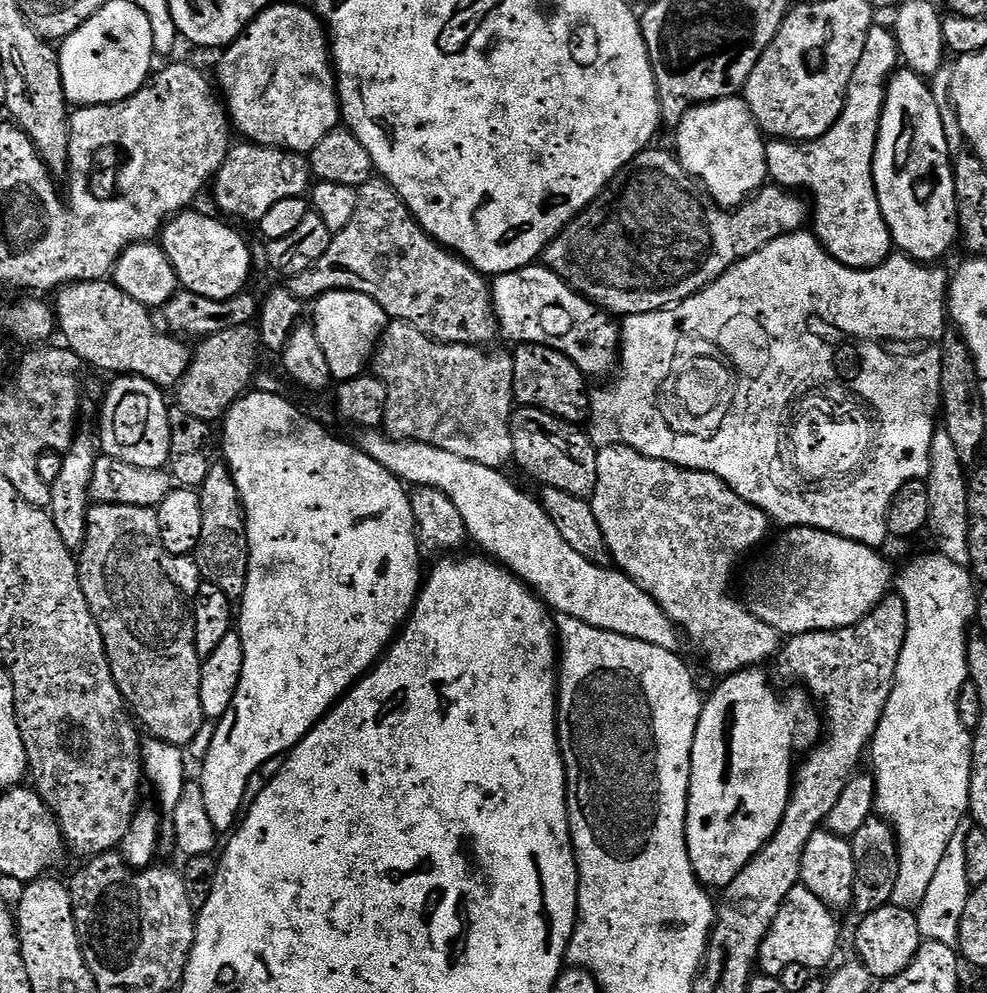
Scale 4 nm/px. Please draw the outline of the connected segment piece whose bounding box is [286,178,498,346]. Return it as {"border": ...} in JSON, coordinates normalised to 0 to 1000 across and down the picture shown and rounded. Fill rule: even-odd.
{"border":[[[378,179],[363,190],[363,207],[351,232],[339,235],[334,252],[322,260],[314,272],[295,279],[290,290],[305,304],[319,304],[332,294],[362,294],[371,296],[387,308],[397,322],[419,328],[428,336],[446,346],[494,348],[505,338],[503,313],[498,307],[498,291],[486,273],[477,270],[468,259],[446,249],[417,218],[407,199],[390,181]]]}

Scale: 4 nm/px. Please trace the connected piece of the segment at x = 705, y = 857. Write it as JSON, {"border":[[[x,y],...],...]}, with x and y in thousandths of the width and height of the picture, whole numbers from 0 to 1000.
{"border":[[[769,672],[756,673],[742,680],[733,682],[728,686],[729,690],[721,697],[721,702],[713,705],[713,714],[707,727],[707,735],[703,739],[703,755],[701,756],[701,778],[699,779],[699,792],[697,793],[697,823],[695,824],[695,852],[699,860],[699,868],[703,880],[709,889],[718,896],[733,896],[761,866],[767,862],[772,852],[786,839],[788,832],[792,828],[792,820],[796,820],[798,806],[802,802],[802,792],[804,789],[804,765],[802,769],[802,756],[806,749],[816,745],[819,751],[826,750],[833,741],[833,721],[830,716],[823,714],[824,706],[820,698],[815,695],[802,695],[799,701],[790,702],[784,694],[778,690],[778,681]]]}

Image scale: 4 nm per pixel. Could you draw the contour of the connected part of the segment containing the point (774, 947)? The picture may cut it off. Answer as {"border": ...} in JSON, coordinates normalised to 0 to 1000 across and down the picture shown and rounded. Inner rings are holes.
{"border":[[[807,892],[796,900],[796,908],[792,908],[792,916],[788,916],[788,924],[784,924],[784,933],[780,933],[780,941],[770,954],[768,975],[775,983],[791,983],[796,973],[817,973],[822,977],[835,975],[847,963],[847,954],[851,951],[851,931],[847,927],[848,919],[838,914],[821,896]]]}

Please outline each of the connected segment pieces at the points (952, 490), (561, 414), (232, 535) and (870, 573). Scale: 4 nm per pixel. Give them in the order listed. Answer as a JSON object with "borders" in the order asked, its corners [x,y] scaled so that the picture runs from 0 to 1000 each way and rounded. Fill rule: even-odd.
{"borders":[[[[949,430],[946,441],[942,445],[942,473],[938,484],[942,493],[942,522],[938,536],[939,539],[944,539],[944,544],[948,547],[947,555],[951,559],[963,562],[963,566],[971,566],[971,570],[981,572],[983,566],[982,476],[977,475],[977,471],[979,471],[978,464],[973,462],[959,431]]],[[[528,346],[518,355],[521,365],[521,393],[524,408],[544,411],[572,423],[574,427],[591,428],[598,419],[597,384],[592,376],[565,352],[548,346]],[[592,423],[592,424],[591,424]]],[[[216,466],[209,485],[205,485],[201,494],[205,506],[205,542],[197,563],[203,583],[208,588],[221,590],[231,604],[241,606],[247,601],[251,581],[251,528],[247,524],[247,507],[243,505],[241,489],[230,467]]],[[[798,532],[795,537],[783,550],[774,573],[763,578],[756,603],[759,614],[772,626],[776,626],[776,630],[790,637],[791,641],[860,632],[881,619],[901,599],[900,587],[904,584],[904,576],[889,553],[828,532]]]]}

